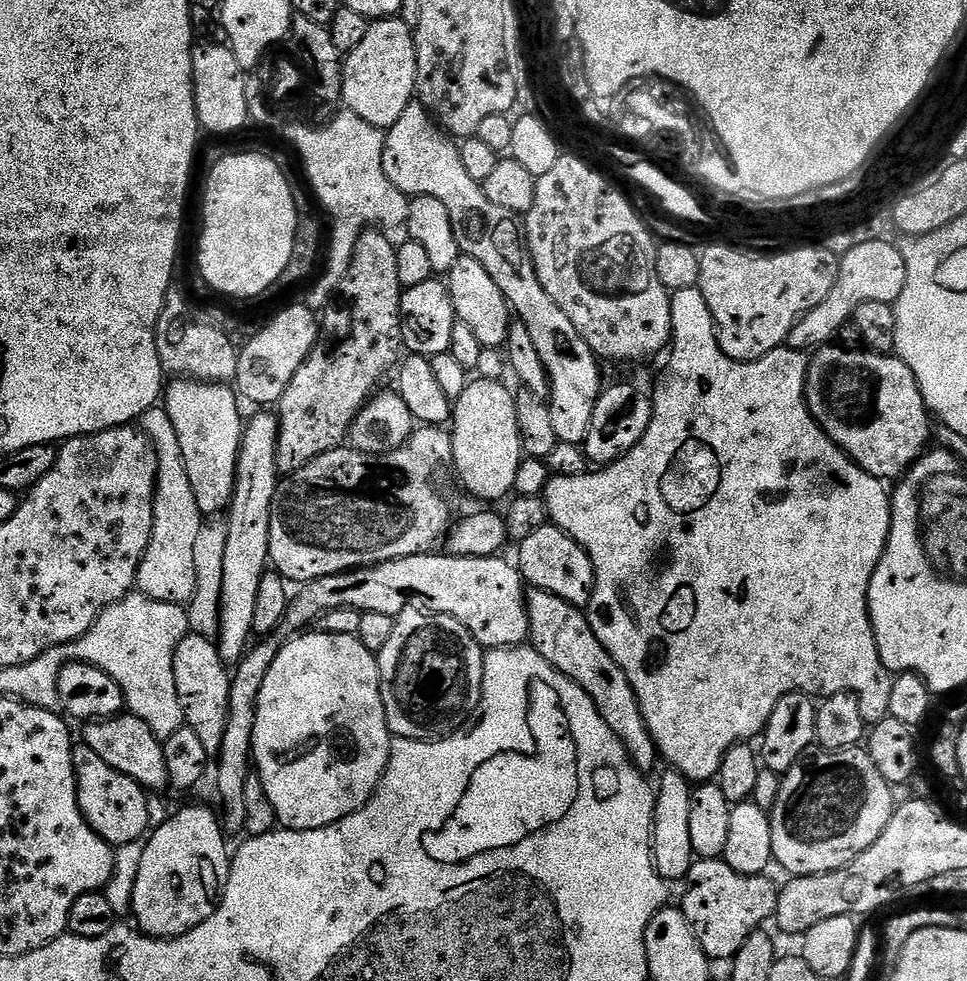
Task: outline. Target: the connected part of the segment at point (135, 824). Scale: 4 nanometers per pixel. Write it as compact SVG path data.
M83 746L73 747L72 765L76 771L78 806L88 825L107 844L119 846L126 842L134 842L149 831L148 799L150 796L137 780L114 770L114 766L102 762L102 758L94 754L94 750Z

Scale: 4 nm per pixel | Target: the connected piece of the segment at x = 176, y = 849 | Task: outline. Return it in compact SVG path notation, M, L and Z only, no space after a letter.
M184 808L154 832L155 828L147 837L138 882L134 882L131 915L144 935L170 940L202 926L214 914L228 881L230 848L228 852L224 845L226 832L217 813L208 808Z

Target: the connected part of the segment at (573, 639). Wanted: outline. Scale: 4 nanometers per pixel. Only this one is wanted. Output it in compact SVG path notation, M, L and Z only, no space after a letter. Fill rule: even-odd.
M534 587L527 589L526 607L530 647L546 658L551 668L558 669L566 678L586 690L598 714L602 714L602 722L606 722L606 726L610 726L610 730L614 730L617 738L624 743L633 766L639 772L651 773L651 768L658 764L656 743L654 738L650 738L650 730L642 718L642 710L630 686L630 678L622 674L618 662L614 662L614 658L606 654L606 646L598 642L585 609L570 606L570 602L562 602L562 598Z

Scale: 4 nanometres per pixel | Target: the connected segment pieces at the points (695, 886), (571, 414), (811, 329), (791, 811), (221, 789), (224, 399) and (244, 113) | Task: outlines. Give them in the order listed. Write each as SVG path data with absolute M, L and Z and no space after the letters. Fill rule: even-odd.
M722 858L719 860L697 859L691 870L688 871L687 884L688 889L684 892L684 901L679 901L678 907L683 912L690 930L694 930L694 938L698 938L702 950L713 962L731 961L732 957L738 954L738 950L742 950L742 942L746 942L746 938L750 938L752 932L763 929L767 925L764 924L767 920L769 923L775 917L776 903L778 902L776 884L768 880L767 875L738 874L738 870L730 870L730 866Z
M419 102L408 104L402 118L387 129L382 166L386 170L386 178L390 178L390 182L394 182L394 186L398 186L405 196L435 198L446 206L461 253L475 258L485 268L486 274L494 278L498 290L502 290L508 299L508 307L512 309L515 319L530 330L534 350L538 350L542 358L542 366L546 366L546 403L557 441L583 445L586 434L590 434L590 418L594 418L594 406L602 391L602 364L582 334L578 334L574 322L570 322L570 318L566 318L566 313L558 307L558 302L554 302L554 298L542 290L542 282L538 282L538 274L528 255L517 213L502 210L502 206L494 206L494 202L486 198L484 185L474 182L474 178L470 178L462 167L457 141L433 120Z
M887 239L864 242L840 259L839 274L832 290L821 303L810 310L791 328L785 340L790 349L807 353L827 345L834 334L853 319L857 307L866 302L894 304L902 294L906 282L906 264L903 251L886 242Z
M857 746L837 752L820 750L817 753L817 756L801 758L788 772L783 773L777 801L770 811L774 838L772 859L781 863L791 877L826 874L845 868L854 858L858 858L858 854L878 842L878 834L886 830L894 811L891 784L882 778L882 774L878 774L878 766L874 766L867 750Z
M280 634L257 639L244 653L244 657L240 659L239 664L235 665L234 671L231 673L232 685L228 691L228 717L224 723L220 754L214 760L216 792L220 795L221 806L224 807L222 824L229 833L238 832L240 834L244 832L246 782L254 768L252 739L254 738L256 703L258 702L258 694L262 690L262 682L266 678L266 674L270 674L270 666L274 666L274 658L278 658L278 654L285 643L285 637L280 637Z
M176 378L165 387L162 406L170 414L170 422L178 434L182 462L186 462L186 474L190 477L200 515L216 518L227 513L236 485L238 454L246 423L245 417L240 417L242 404L235 391L228 384L205 384L203 380Z
M227 43L200 44L192 49L192 89L196 99L196 116L200 127L208 132L236 132L250 117L246 106L249 85L244 85L245 69L238 66L232 49Z

